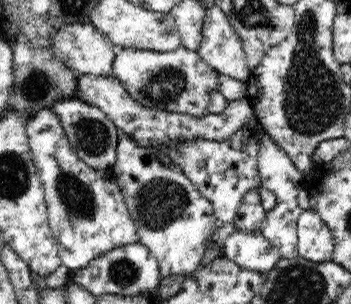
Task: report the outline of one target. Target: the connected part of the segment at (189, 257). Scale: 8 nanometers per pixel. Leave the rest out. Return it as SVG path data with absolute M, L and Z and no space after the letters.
M118 138L116 146L116 165L112 168L116 183L122 191L127 209L137 227L139 242L148 247L148 250L158 259L158 267L163 278L168 276L184 276L188 278L200 269L200 260L206 250L208 241L216 228L213 219L212 202L204 198L194 185L179 169L169 168L161 164L152 149L140 146L132 138Z

